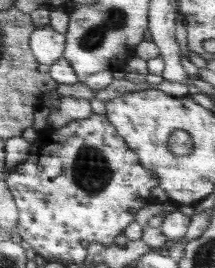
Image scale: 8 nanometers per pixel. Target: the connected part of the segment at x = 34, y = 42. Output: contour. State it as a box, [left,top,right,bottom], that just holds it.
[31,25,67,65]

